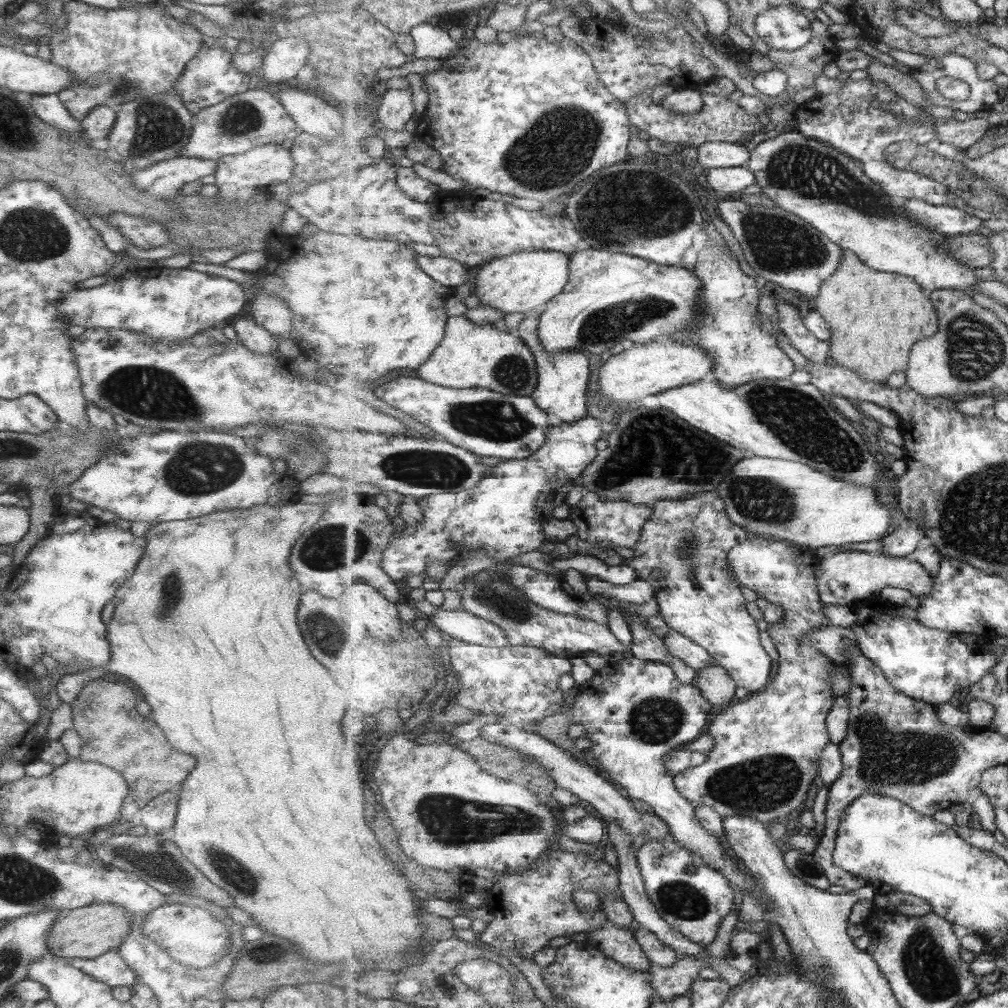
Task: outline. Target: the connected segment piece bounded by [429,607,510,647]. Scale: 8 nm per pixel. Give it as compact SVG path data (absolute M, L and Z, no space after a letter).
M463 610L440 611L429 618L429 625L437 628L445 638L459 639L469 644L488 647L509 646L510 640L498 624L483 620Z

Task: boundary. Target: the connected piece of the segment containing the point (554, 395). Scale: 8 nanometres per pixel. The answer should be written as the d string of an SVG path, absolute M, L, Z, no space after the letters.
M533 312L526 315L514 331L526 341L532 350L538 366L538 388L531 395L537 407L549 415L549 424L561 426L563 423L579 422L587 418L587 386L589 386L589 374L595 371L595 361L591 360L583 352L547 352L539 336L539 323L541 312Z

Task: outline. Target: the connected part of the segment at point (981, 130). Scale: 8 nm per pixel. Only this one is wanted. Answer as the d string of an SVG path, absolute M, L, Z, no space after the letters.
M974 117L965 120L937 120L932 126L942 141L966 150L986 135L991 124L988 119Z

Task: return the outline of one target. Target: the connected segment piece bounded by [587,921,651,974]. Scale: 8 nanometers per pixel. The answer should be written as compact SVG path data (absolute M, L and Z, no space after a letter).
M607 921L600 929L587 933L587 941L597 946L608 957L637 972L649 972L650 958L644 948L636 942L633 928L623 928Z

